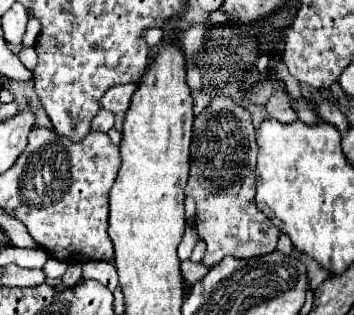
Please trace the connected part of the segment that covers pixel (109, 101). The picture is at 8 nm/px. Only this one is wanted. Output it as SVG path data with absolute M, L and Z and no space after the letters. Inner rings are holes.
M130 82L130 84L118 84L118 86L112 86L104 98L100 100L102 108L104 110L110 110L114 114L118 112L126 112L130 108L130 98L134 94L134 90L138 88L138 82Z

